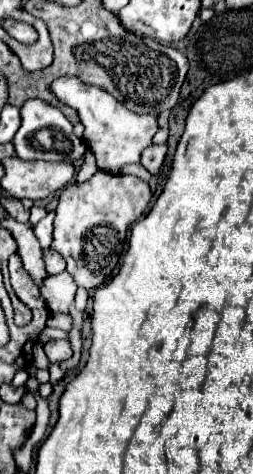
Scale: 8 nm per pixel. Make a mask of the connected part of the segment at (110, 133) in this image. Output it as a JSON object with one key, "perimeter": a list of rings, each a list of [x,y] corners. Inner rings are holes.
{"perimeter":[[[58,77],[56,81],[52,81],[50,89],[58,101],[76,109],[80,123],[84,125],[82,139],[86,141],[88,149],[94,153],[98,169],[118,173],[122,165],[140,163],[142,151],[152,145],[152,137],[158,131],[156,117],[140,115],[140,113],[132,113],[124,109],[124,105],[118,105],[118,101],[110,93],[106,93],[106,89],[88,85],[80,81],[78,77]]]}

